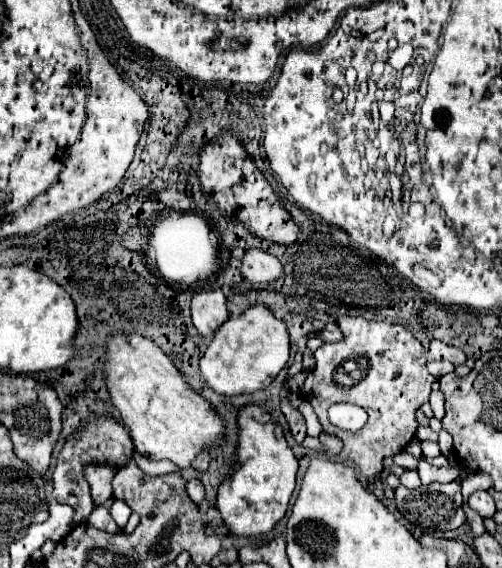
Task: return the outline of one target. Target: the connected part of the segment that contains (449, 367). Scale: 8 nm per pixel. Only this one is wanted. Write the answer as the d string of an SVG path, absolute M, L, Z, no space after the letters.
M427 362L427 370L429 370L429 374L431 374L431 376L441 378L441 376L445 376L445 374L453 372L453 370L455 370L455 366L453 366L451 362Z

